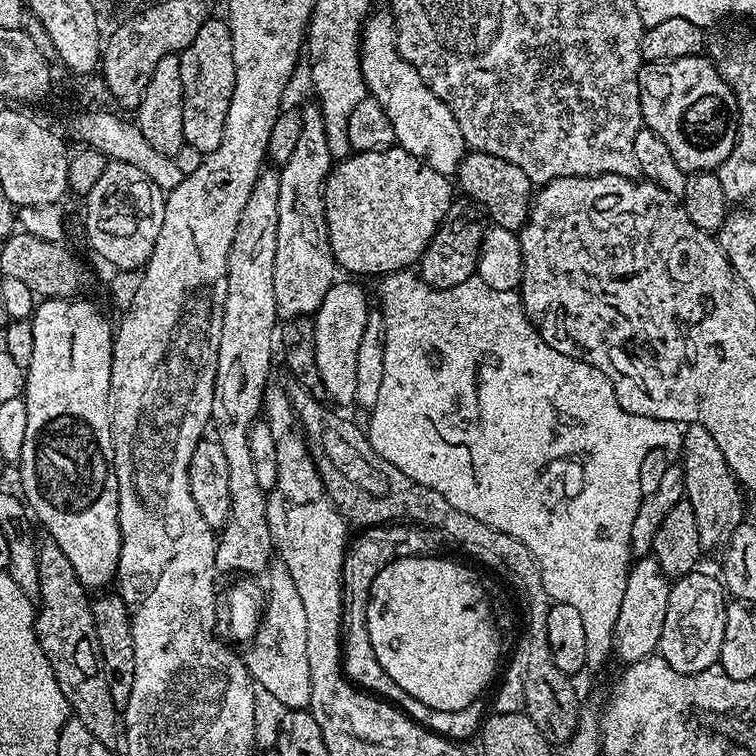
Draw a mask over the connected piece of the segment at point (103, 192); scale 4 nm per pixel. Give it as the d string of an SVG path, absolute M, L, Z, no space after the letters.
M114 160L107 164L98 174L98 182L94 182L94 190L90 190L86 197L88 205L84 208L84 228L88 231L88 244L116 270L140 270L148 263L152 247L156 241L154 229L162 226L164 217L165 193L158 185L153 184L138 166L130 166L121 160Z

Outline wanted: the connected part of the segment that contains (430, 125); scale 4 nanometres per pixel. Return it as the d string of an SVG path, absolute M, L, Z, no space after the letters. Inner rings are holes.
M373 11L364 22L360 69L365 89L382 105L390 118L390 126L394 126L395 143L426 166L438 170L438 174L455 177L466 155L462 130L458 130L458 122L454 122L454 114L450 114L446 102L420 81L418 70L396 51L396 24L387 11Z

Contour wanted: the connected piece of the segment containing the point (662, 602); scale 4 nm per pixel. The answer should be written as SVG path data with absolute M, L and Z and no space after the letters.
M649 554L639 557L629 567L626 590L622 594L622 610L618 610L614 637L615 655L620 655L625 665L633 664L635 660L645 660L659 649L662 622L666 622L666 606L670 606L671 589L669 577L664 575L655 556Z

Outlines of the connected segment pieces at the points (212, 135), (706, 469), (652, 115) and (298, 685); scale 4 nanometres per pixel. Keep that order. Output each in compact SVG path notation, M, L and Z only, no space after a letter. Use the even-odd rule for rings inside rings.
M209 18L194 34L194 42L179 53L182 70L182 134L184 142L194 146L194 150L210 153L218 150L226 126L226 114L230 110L230 98L234 94L234 50L232 49L232 32L223 19Z
M690 424L683 429L683 434L684 441L678 449L678 456L680 456L678 458L678 464L683 471L682 485L684 488L684 496L692 503L694 519L698 522L700 551L704 554L716 551L716 553L719 553L728 547L734 530L738 530L738 526L745 523L746 504L743 496L740 494L740 492L742 493L742 485L736 479L736 475L730 470L730 466L726 462L722 450L718 450L718 442L714 442L714 438L710 438L710 430L706 430L700 424Z
M707 55L678 58L665 64L644 64L640 69L640 115L646 127L666 142L670 154L674 154L674 162L678 162L686 173L713 171L726 162L726 158L730 158L730 150L734 150L736 99Z
M273 563L266 579L268 588L266 584L262 619L251 645L253 648L246 655L248 673L261 693L269 692L278 703L285 704L285 709L304 710L310 702L310 665L306 659L306 613L302 598L298 598L294 580L284 564Z

